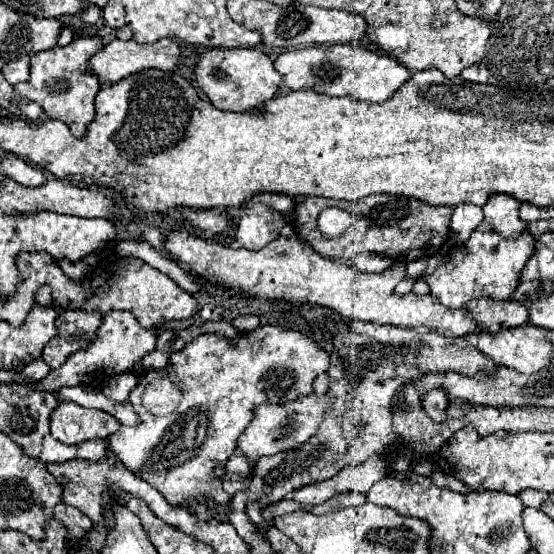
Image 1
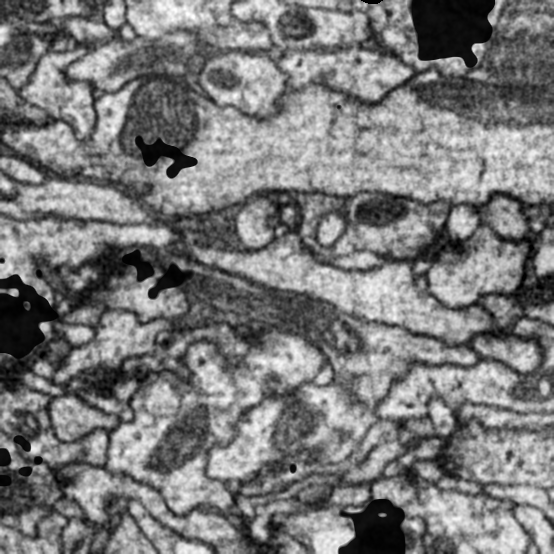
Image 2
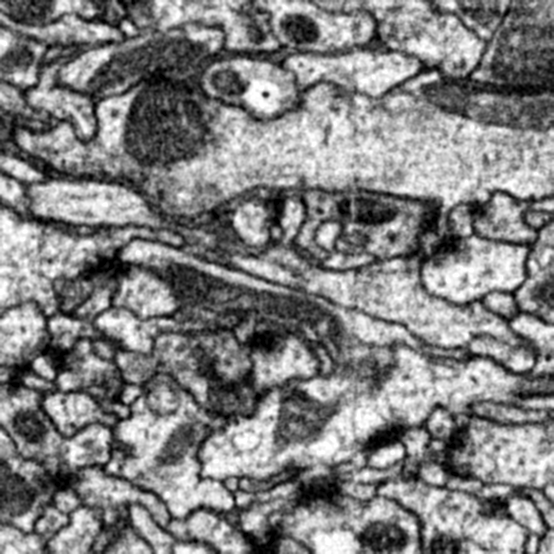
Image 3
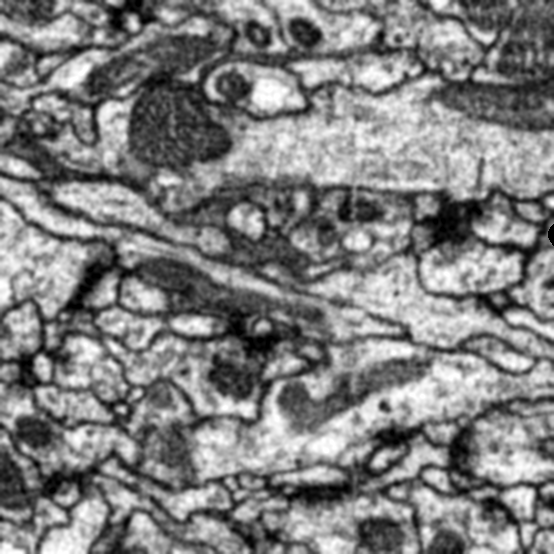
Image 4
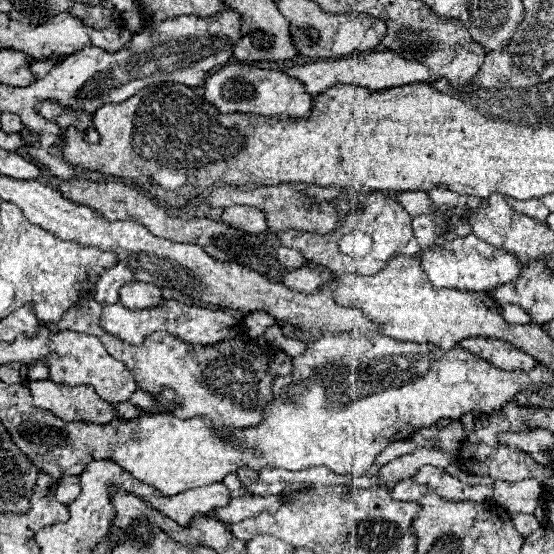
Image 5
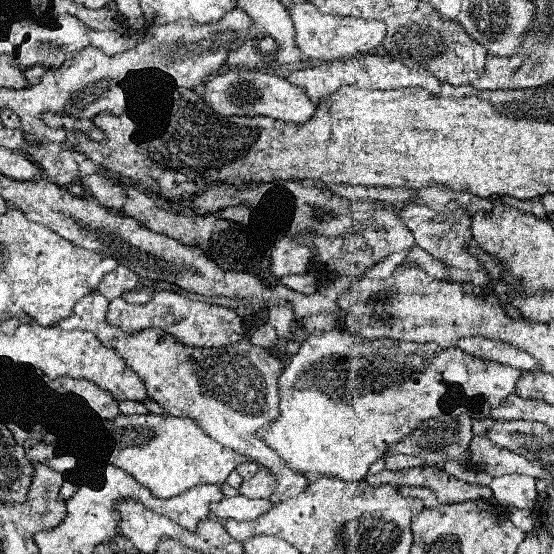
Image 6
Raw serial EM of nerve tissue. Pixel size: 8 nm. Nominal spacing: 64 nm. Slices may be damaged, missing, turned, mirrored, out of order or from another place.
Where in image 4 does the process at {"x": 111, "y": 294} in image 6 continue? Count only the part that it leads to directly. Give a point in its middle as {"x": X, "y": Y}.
{"x": 105, "y": 293}

